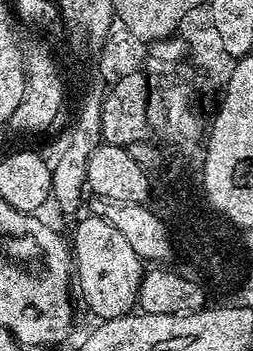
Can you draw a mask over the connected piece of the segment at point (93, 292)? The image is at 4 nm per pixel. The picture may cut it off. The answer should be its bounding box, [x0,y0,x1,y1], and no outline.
[72,217,144,319]

